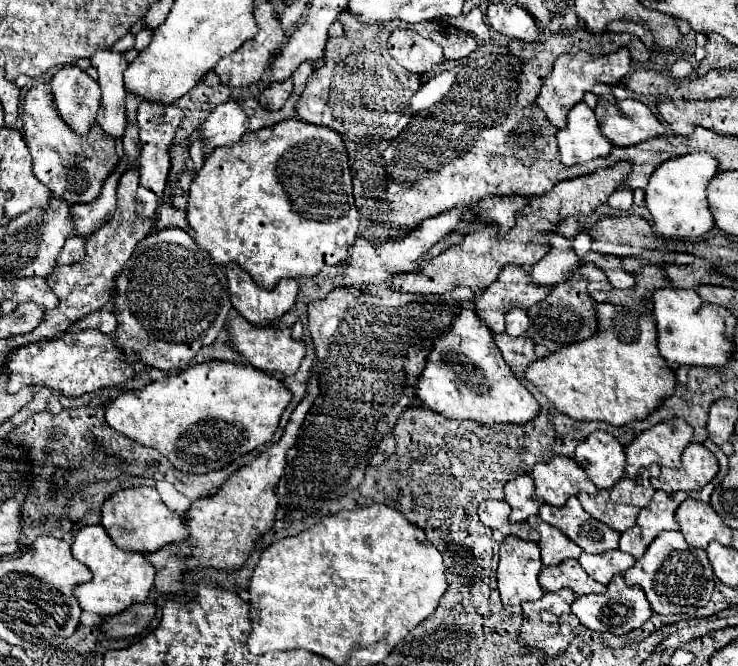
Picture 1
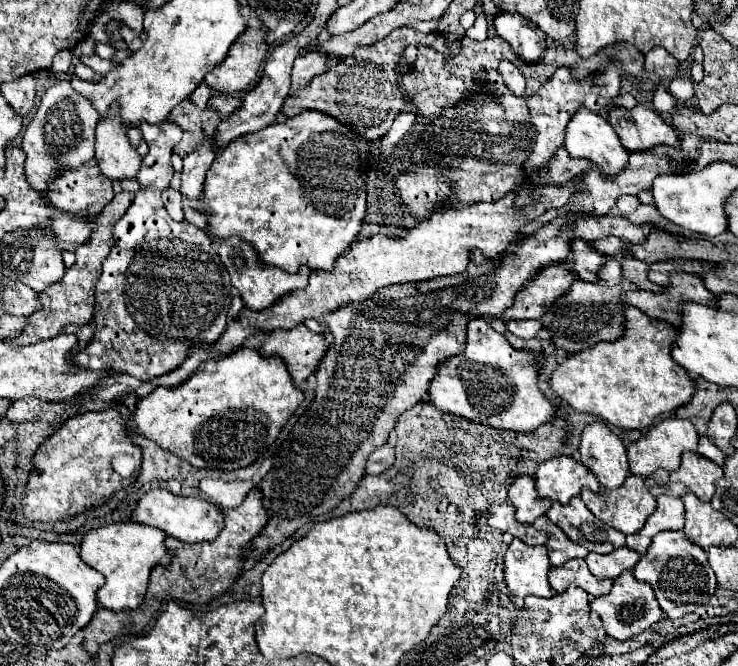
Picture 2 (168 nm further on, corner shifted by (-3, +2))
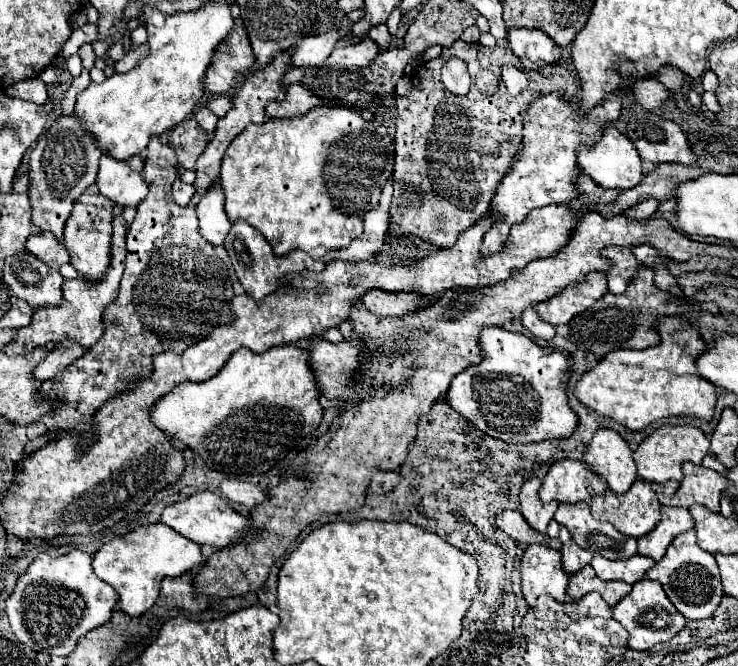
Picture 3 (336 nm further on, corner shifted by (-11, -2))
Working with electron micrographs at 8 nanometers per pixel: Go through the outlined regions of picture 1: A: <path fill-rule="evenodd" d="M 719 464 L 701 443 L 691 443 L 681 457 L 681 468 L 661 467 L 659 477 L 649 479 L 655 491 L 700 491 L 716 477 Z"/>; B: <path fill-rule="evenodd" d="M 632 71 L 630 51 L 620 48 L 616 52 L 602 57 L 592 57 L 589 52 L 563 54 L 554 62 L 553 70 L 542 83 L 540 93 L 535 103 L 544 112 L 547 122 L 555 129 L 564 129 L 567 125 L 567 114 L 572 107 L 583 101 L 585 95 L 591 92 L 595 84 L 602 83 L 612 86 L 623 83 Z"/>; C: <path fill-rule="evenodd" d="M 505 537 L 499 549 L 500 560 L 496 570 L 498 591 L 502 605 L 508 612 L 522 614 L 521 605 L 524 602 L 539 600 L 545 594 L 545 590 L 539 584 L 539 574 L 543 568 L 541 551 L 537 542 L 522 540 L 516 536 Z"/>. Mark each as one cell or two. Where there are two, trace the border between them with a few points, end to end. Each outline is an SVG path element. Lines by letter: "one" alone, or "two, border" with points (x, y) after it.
A: one
B: one
C: one

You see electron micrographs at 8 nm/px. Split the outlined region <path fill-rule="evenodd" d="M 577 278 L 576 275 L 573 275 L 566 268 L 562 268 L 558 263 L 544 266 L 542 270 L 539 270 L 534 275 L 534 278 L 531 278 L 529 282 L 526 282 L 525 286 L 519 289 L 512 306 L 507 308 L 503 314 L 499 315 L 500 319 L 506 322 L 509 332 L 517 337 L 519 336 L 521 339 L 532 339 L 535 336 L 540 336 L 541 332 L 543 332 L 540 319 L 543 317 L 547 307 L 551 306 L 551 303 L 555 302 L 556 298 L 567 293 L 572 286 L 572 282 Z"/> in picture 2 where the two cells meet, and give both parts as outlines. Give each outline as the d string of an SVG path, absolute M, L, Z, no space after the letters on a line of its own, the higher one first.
M558 263L548 264L519 289L511 307L499 315L503 322L541 319L556 298L569 291L578 277Z
M540 319L511 320L506 322L506 327L509 332L521 339L532 339L543 332Z

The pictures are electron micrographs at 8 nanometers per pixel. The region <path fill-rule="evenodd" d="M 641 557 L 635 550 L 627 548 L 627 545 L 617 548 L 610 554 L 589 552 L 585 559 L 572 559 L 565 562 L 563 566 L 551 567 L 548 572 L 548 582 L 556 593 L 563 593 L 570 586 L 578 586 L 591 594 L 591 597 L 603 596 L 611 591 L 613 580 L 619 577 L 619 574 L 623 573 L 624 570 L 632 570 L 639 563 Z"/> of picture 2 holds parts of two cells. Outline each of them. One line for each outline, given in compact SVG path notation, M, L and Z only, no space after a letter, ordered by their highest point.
M624 545L622 548L617 548L617 550L614 550L610 554L589 552L584 560L587 563L589 571L597 578L600 578L600 580L614 580L624 570L632 570L639 563L641 557L638 552Z
M572 559L563 566L551 567L548 582L556 593L563 593L570 586L578 586L591 597L603 596L611 591L613 580L597 578L589 571L584 559Z

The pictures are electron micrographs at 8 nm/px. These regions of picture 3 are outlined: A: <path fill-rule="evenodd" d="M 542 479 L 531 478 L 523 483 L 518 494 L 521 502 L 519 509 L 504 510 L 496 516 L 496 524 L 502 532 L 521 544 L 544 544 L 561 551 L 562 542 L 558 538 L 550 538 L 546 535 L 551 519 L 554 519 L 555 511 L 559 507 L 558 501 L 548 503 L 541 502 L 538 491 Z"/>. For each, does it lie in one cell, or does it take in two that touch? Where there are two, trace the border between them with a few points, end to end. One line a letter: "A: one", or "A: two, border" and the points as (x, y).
A: two, border (521, 512), (529, 524), (538, 531), (545, 533)

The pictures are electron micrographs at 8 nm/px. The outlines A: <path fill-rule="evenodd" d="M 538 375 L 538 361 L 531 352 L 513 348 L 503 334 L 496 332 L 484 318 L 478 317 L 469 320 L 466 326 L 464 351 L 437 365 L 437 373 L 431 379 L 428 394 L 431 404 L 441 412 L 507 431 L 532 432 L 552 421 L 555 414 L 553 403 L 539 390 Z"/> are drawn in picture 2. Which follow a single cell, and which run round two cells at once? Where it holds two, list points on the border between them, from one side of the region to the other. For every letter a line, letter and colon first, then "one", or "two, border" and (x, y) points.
A: one

